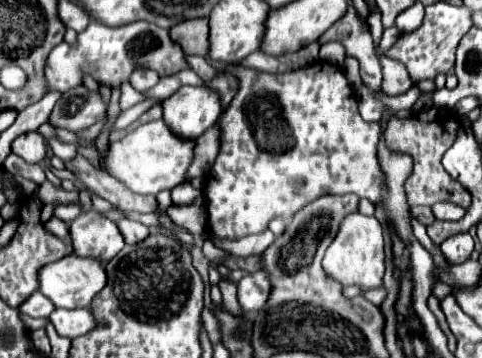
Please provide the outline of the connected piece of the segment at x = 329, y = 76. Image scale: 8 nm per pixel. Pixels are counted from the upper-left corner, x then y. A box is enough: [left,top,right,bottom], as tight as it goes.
[205,61,387,239]

